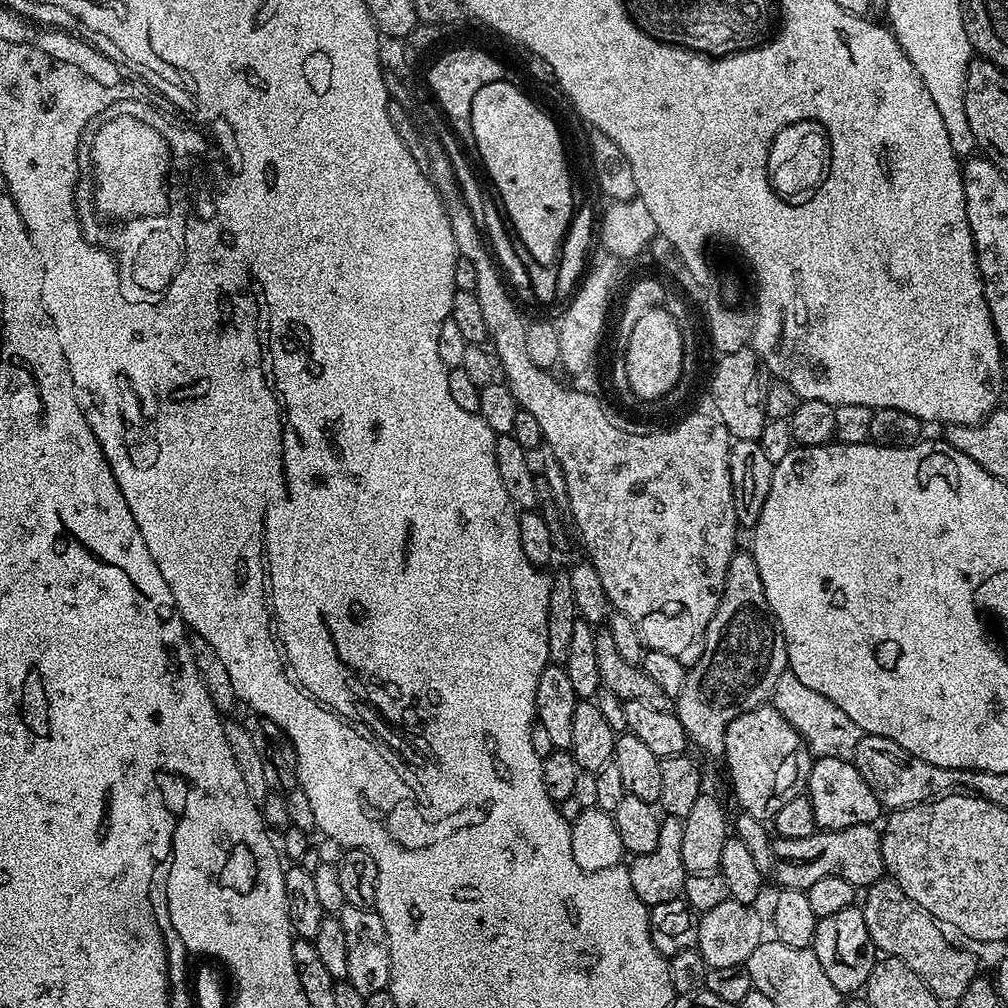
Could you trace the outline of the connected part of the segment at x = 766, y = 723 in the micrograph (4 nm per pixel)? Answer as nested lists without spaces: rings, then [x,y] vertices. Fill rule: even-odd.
[[[771,706],[755,708],[734,718],[724,735],[722,760],[728,763],[728,776],[739,807],[765,822],[776,817],[790,798],[805,791],[813,759],[798,730]]]

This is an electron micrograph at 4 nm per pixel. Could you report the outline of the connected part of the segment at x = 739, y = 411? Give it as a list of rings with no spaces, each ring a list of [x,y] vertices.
[[[751,347],[726,353],[711,369],[710,385],[716,393],[716,403],[712,406],[715,415],[726,426],[732,440],[759,440],[764,423],[767,422],[766,390],[770,383],[767,366],[760,361],[760,356]]]

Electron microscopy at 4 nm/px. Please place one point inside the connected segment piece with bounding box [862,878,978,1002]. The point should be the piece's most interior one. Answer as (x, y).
(900, 929)

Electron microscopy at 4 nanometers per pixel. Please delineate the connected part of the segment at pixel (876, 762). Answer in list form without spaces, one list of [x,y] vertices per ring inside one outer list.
[[[861,735],[854,763],[862,778],[866,778],[866,786],[874,790],[878,802],[885,809],[913,808],[915,804],[925,804],[927,800],[941,795],[941,768],[922,762],[922,758],[914,758],[914,754],[902,750],[898,742],[890,742],[890,738]]]

